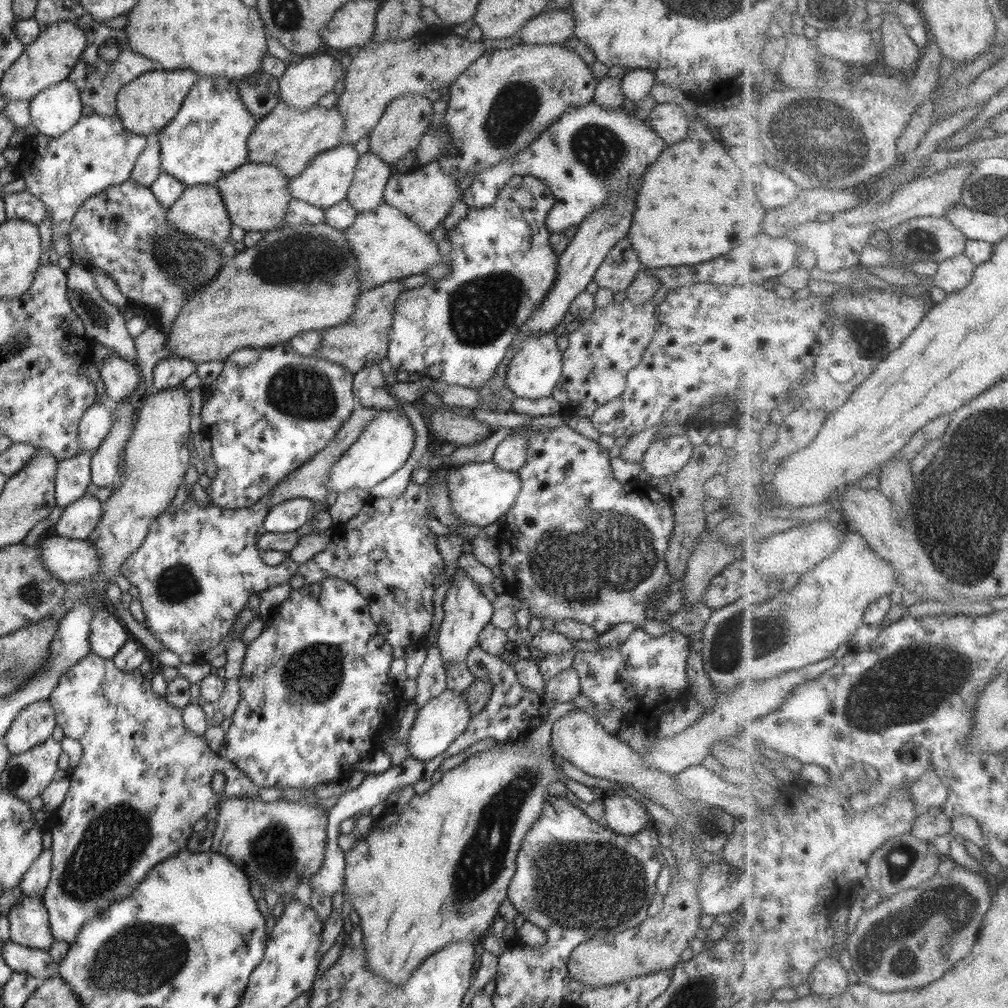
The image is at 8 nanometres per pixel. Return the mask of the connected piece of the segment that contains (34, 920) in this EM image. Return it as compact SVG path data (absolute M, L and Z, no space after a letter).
M22 896L6 916L9 920L9 941L26 947L48 951L52 946L49 916L39 897Z

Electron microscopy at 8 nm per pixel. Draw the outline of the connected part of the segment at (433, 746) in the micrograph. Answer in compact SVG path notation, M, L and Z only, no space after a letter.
M447 688L438 696L428 700L422 708L419 708L419 712L411 726L410 736L408 736L407 749L409 756L424 762L441 755L464 734L471 718L465 692L454 692Z

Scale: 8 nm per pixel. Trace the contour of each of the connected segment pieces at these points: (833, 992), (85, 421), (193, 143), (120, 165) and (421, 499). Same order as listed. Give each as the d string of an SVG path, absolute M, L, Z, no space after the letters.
M828 958L816 966L811 982L813 993L834 997L846 994L850 984L850 972L842 966L840 960Z
M96 403L85 408L78 425L80 453L96 451L108 436L112 423L112 403Z
M225 76L201 77L186 95L178 115L158 134L161 170L186 187L214 185L248 160L247 138L258 123L242 100L236 81Z
M84 116L78 120L68 132L62 136L50 137L38 133L25 139L21 145L23 157L16 164L16 178L22 178L26 184L24 192L32 194L43 202L47 215L51 218L52 224L52 245L58 256L64 256L70 251L69 231L76 212L85 200L91 196L106 190L109 186L122 184L131 178L131 172L136 159L146 148L146 135L142 136L124 128L123 122L118 116Z
M431 470L429 479L423 485L415 485L412 480L403 494L398 498L370 498L362 510L346 523L334 525L334 534L327 547L304 564L299 564L297 573L290 579L291 590L298 590L324 578L337 578L352 584L368 601L368 610L372 620L377 624L378 632L392 646L410 646L416 642L423 643L434 624L433 596L436 588L432 580L444 570L444 561L436 547L438 537L426 524L427 516L434 506L432 486L445 481L444 470Z

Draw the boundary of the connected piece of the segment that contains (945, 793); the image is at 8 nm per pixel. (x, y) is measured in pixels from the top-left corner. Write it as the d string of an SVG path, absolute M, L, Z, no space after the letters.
M931 770L922 780L911 787L911 798L915 802L919 816L928 814L934 806L944 808L950 796L950 788L937 770Z

